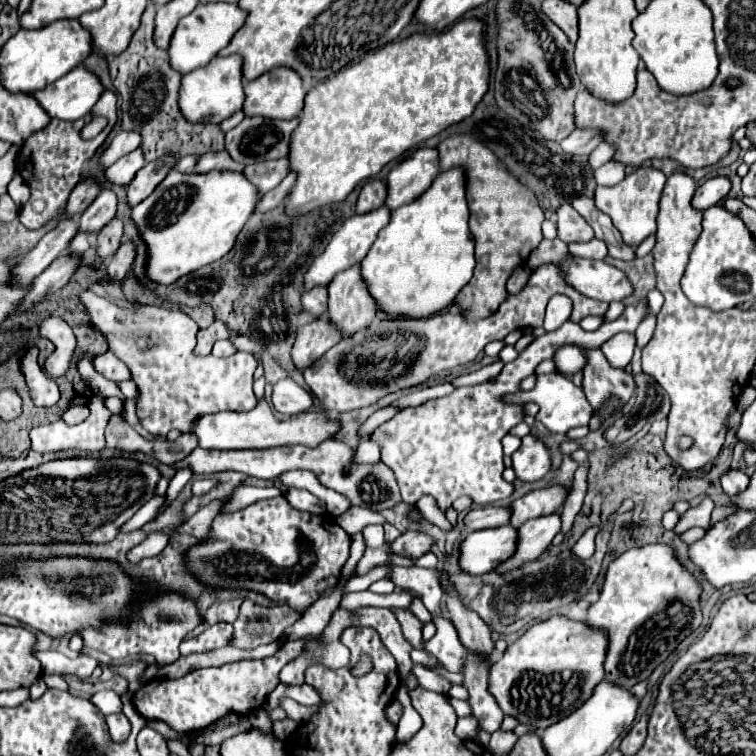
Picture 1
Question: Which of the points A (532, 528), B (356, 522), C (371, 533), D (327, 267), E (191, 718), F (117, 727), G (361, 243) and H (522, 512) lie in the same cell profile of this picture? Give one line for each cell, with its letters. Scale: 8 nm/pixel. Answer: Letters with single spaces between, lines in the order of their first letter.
A
B
C
D G
E
F
H

